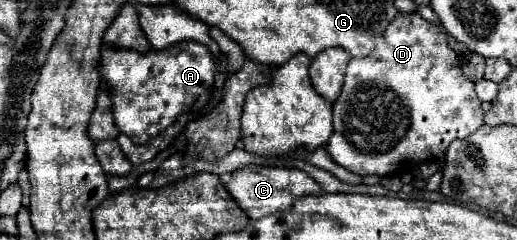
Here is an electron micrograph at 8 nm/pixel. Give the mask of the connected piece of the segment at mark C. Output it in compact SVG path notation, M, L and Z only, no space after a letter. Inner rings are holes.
M257 164L243 166L231 172L231 180L225 184L225 188L251 220L275 214L279 210L289 210L293 198L297 196L321 194L321 186L311 176L307 176L303 170L279 168L279 166L257 166Z

